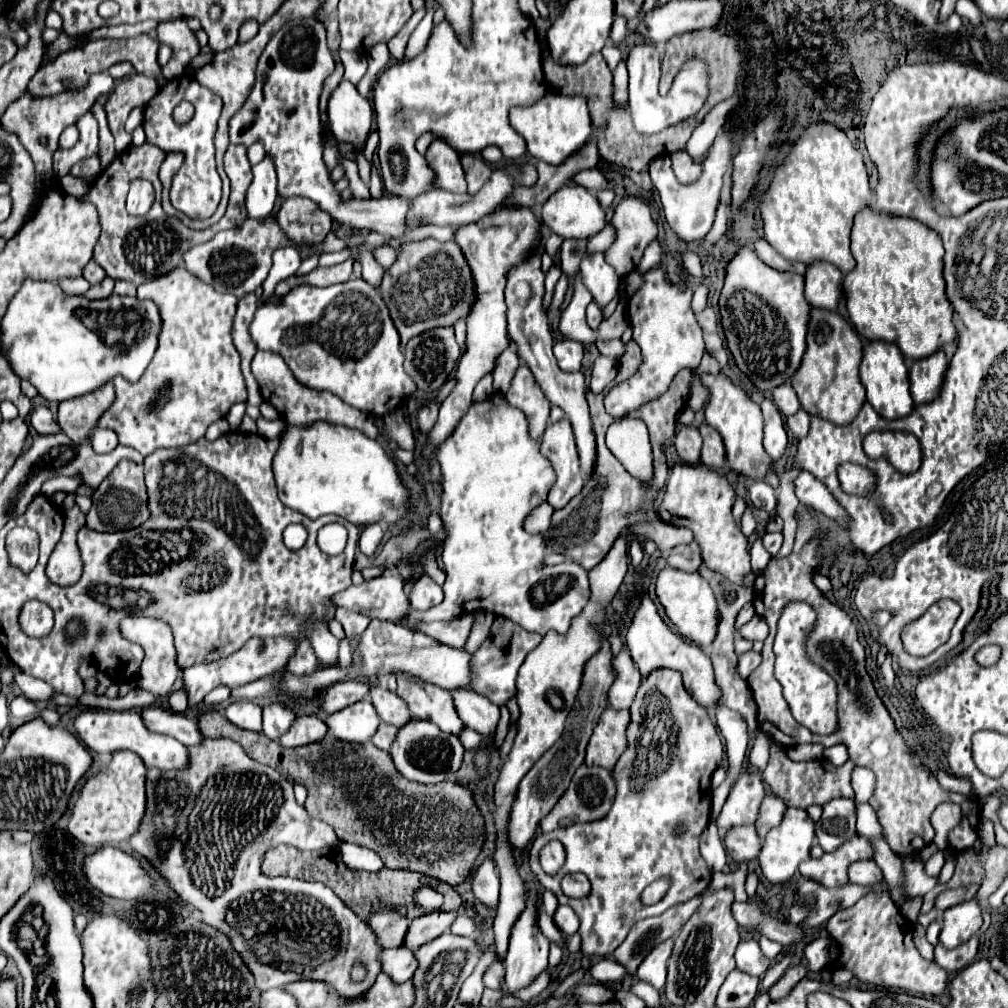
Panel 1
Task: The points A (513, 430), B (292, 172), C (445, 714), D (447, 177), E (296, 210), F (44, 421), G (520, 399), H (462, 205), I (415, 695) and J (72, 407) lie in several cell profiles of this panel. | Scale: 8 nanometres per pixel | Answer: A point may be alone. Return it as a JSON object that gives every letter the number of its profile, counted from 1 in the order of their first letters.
{"A":1,"B":2,"C":3,"D":4,"E":5,"F":6,"G":7,"H":8,"I":3,"J":9}

